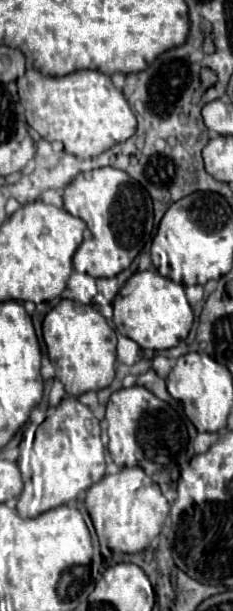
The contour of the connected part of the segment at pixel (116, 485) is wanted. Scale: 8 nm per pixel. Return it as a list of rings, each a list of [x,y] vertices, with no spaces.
[[[106,408],[102,409],[100,414],[97,410],[94,412],[93,409],[91,412],[99,421],[101,443],[105,447],[105,477],[87,491],[85,507],[89,513],[103,513],[103,533],[105,533],[105,539],[107,539],[107,545],[111,551],[141,553],[161,533],[163,521],[169,515],[169,502],[177,498],[176,483],[171,481],[167,485],[168,491],[164,494],[152,477],[145,475],[145,471],[141,467],[120,468],[111,459],[111,453],[107,448],[109,435],[107,435],[108,423],[105,420]]]

